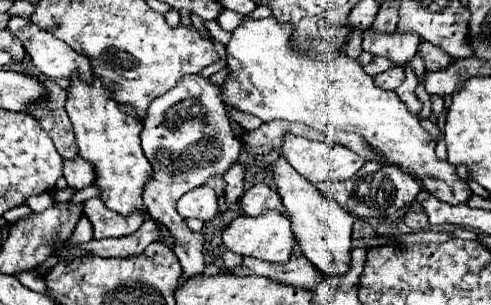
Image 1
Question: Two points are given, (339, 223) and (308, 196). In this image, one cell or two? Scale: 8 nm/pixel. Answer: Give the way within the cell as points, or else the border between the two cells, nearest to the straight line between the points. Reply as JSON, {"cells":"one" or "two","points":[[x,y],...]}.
{"cells":"one","points":[[322,213]]}

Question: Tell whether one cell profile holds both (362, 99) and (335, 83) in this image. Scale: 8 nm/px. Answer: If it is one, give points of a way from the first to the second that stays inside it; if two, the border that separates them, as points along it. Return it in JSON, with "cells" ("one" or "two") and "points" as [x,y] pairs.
{"cells":"one","points":[[349,94]]}

